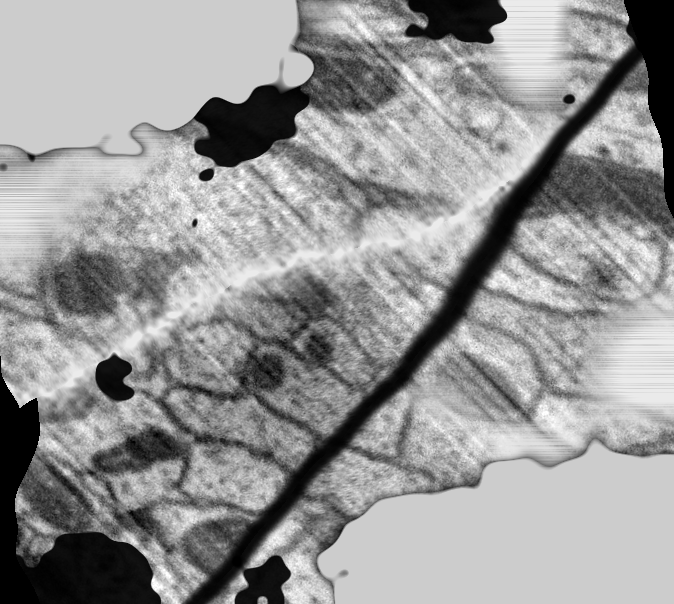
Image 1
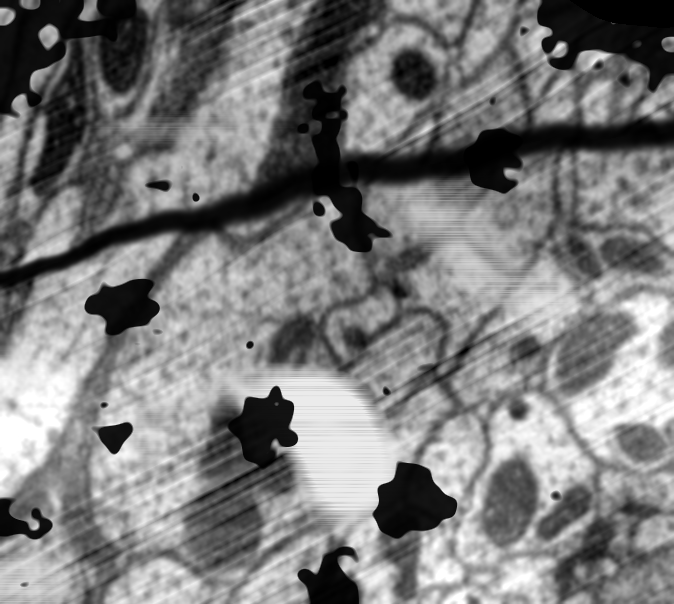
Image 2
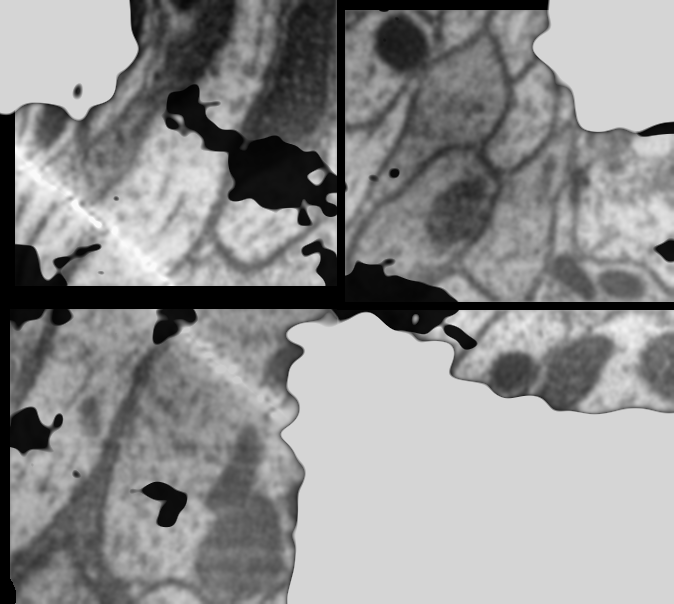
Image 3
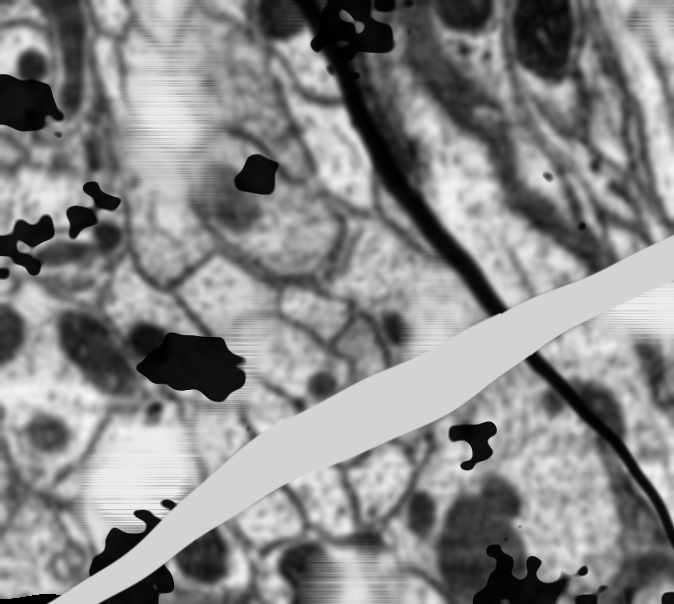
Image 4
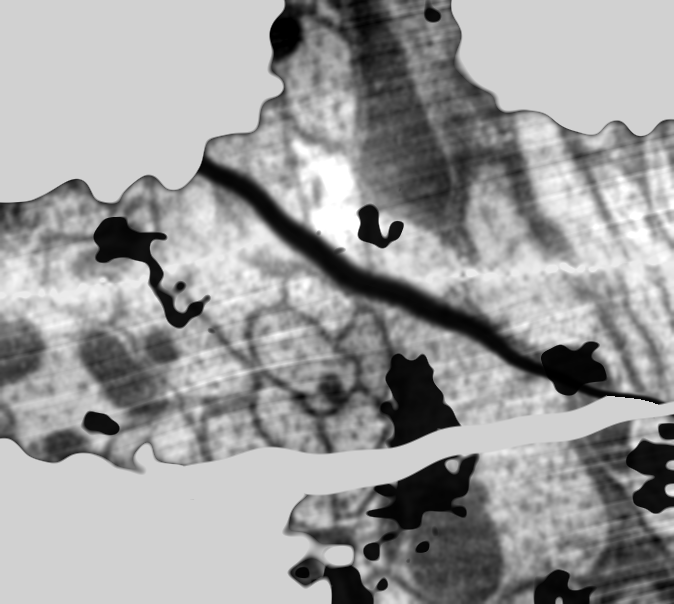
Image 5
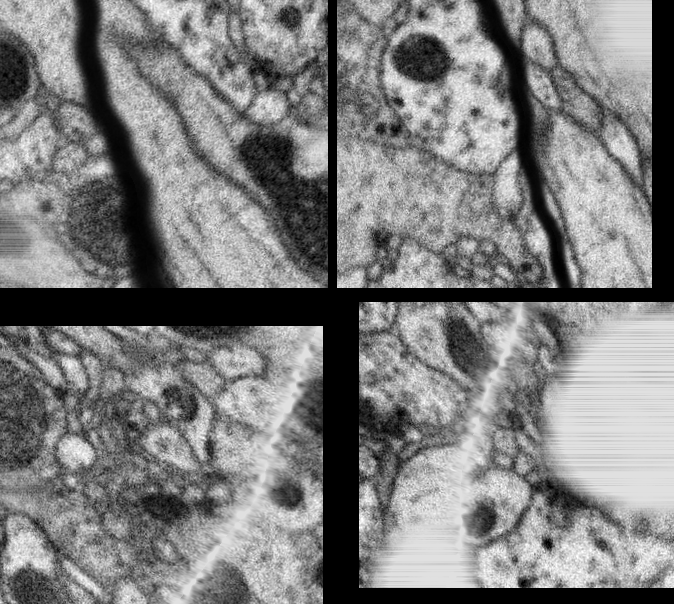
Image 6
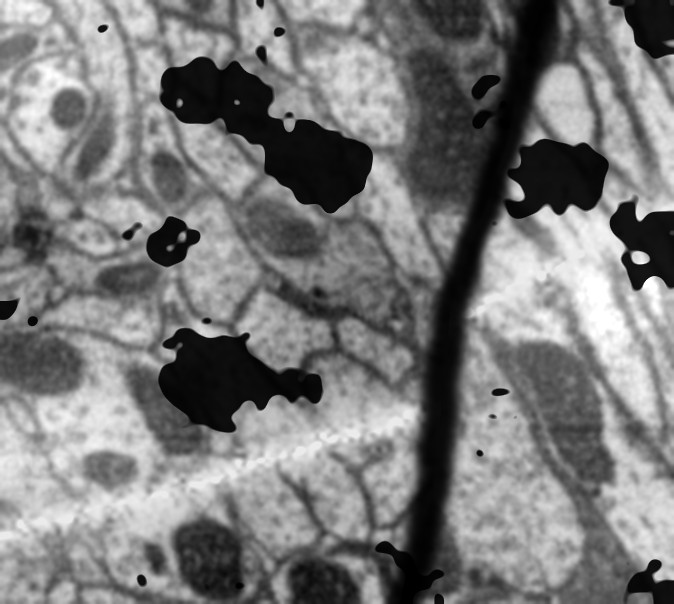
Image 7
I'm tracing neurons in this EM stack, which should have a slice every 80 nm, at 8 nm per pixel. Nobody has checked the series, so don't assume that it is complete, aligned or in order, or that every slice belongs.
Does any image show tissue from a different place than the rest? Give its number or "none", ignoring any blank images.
6

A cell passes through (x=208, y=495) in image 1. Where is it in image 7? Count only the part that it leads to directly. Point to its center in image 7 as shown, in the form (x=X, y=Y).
(x=276, y=513)

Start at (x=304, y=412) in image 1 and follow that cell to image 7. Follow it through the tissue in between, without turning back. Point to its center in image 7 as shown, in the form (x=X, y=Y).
(x=345, y=394)

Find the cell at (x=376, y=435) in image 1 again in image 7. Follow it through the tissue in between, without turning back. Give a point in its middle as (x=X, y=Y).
(x=280, y=333)

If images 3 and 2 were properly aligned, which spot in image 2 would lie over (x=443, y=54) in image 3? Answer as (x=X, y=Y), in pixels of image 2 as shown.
(x=454, y=87)

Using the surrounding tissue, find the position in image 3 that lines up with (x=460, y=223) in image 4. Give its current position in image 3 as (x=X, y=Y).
(x=180, y=210)

